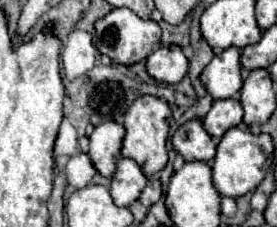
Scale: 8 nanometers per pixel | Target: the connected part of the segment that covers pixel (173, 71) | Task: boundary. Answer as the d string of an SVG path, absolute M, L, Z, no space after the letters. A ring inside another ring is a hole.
M156 46L146 60L148 74L164 84L180 82L188 72L188 60L178 46Z

